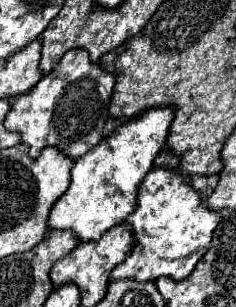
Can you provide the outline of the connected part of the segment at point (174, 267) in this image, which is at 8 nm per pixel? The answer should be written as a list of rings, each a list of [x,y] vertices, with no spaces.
[[[154,168],[146,174],[138,194],[138,206],[126,218],[126,222],[130,222],[134,228],[136,244],[128,258],[112,270],[110,280],[136,278],[138,282],[148,282],[158,280],[160,276],[184,280],[190,276],[198,260],[208,252],[212,232],[220,222],[220,212],[206,208],[206,204],[200,200],[200,192],[196,192],[192,184],[182,178],[182,174]]]

